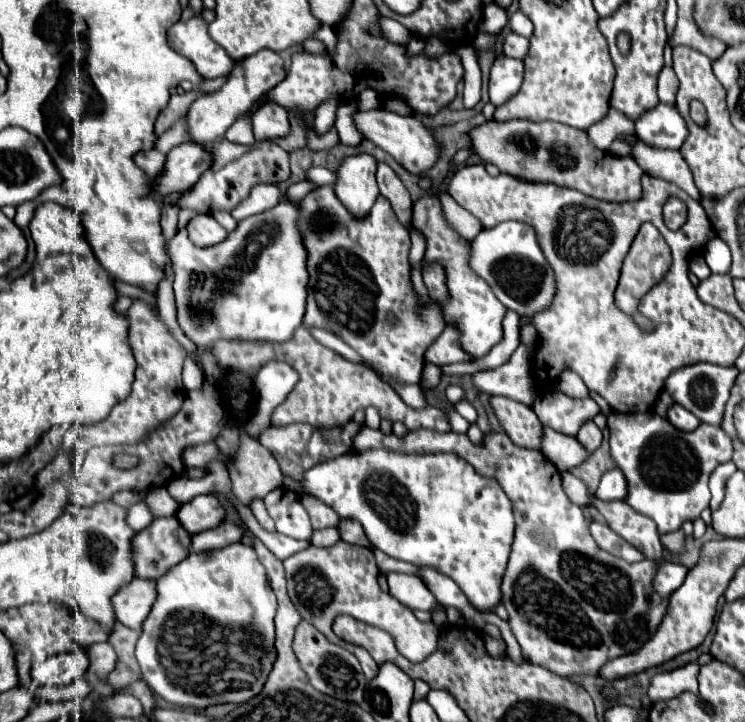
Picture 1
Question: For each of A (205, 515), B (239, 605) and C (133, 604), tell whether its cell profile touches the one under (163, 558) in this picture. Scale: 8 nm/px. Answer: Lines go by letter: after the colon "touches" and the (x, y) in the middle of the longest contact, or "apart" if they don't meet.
A: touches (182, 525)
B: touches (174, 565)
C: touches (145, 577)

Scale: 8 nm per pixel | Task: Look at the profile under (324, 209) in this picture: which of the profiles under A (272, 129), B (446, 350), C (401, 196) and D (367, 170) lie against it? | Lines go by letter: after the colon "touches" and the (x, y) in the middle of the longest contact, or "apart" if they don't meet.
A: apart
B: touches (432, 343)
C: touches (394, 211)
D: touches (349, 212)

